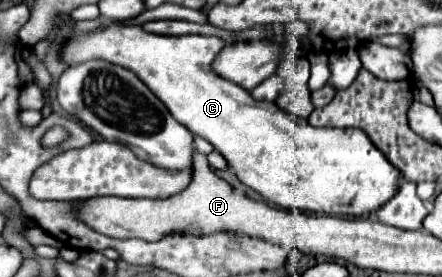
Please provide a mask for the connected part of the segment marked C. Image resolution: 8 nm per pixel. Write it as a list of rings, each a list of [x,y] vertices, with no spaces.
[[[110,25],[100,31],[90,33],[72,33],[70,41],[64,47],[62,59],[68,65],[84,63],[88,59],[104,59],[116,65],[122,65],[134,71],[148,89],[158,95],[158,99],[168,107],[172,117],[188,127],[194,135],[204,137],[214,145],[216,151],[224,155],[228,161],[228,169],[234,169],[236,177],[256,193],[260,193],[266,201],[298,211],[312,213],[328,213],[328,215],[366,215],[378,211],[388,199],[392,199],[394,191],[400,187],[398,169],[378,151],[372,141],[364,135],[364,131],[354,127],[312,127],[306,119],[288,115],[288,111],[280,111],[276,103],[256,101],[252,95],[218,77],[212,71],[212,61],[218,51],[224,47],[224,41],[212,35],[180,35],[180,37],[164,37],[146,33],[138,25]]]

